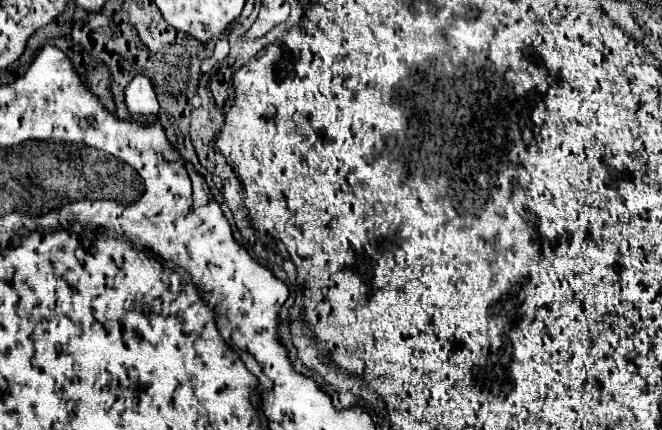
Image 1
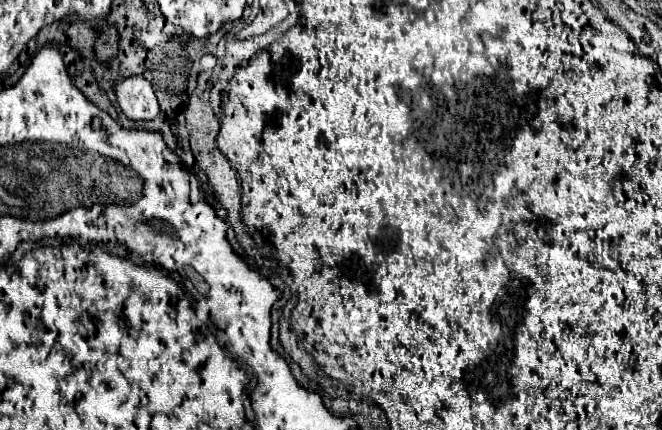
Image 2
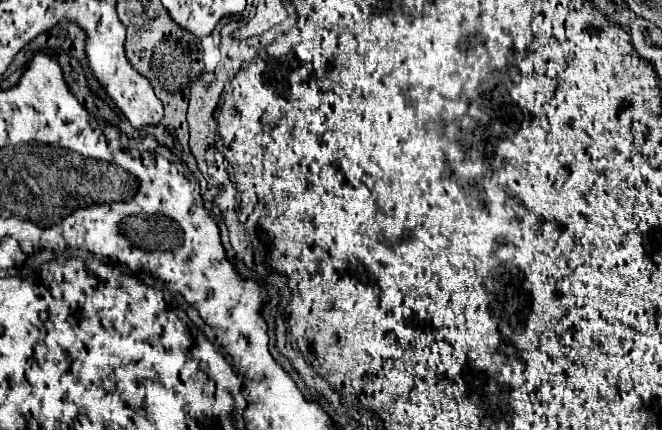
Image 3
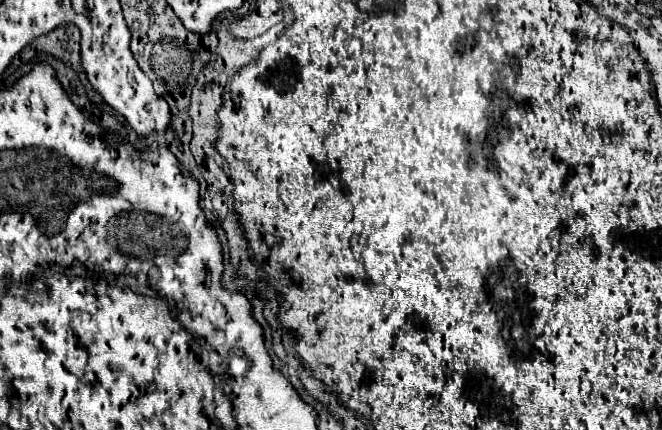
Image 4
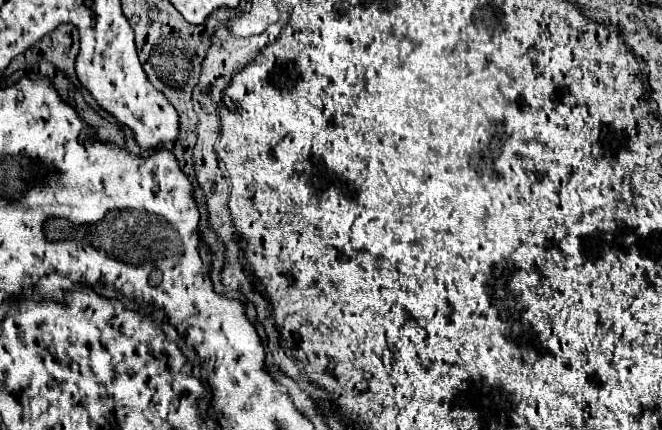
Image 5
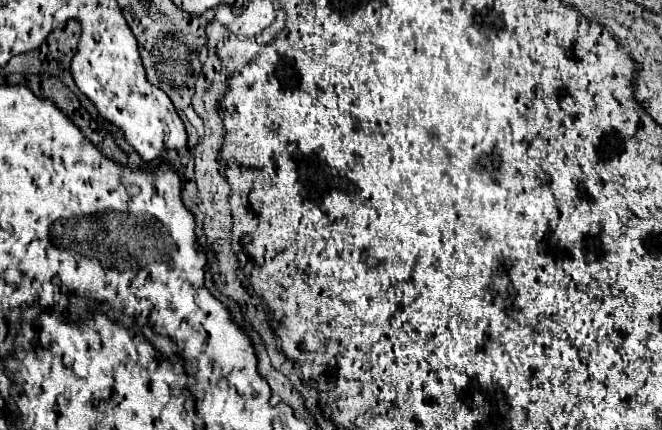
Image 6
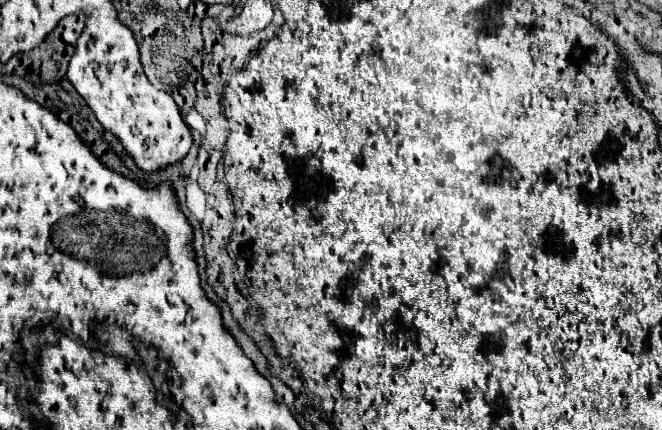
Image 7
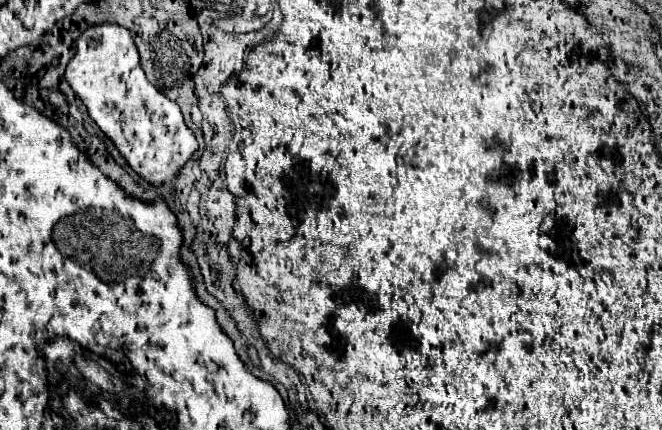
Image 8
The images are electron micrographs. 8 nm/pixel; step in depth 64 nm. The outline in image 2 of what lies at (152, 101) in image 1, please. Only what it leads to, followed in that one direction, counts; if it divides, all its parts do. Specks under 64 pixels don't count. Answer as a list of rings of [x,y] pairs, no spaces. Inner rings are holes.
[[[132,76],[118,82],[116,96],[122,112],[130,120],[152,120],[160,112],[152,84],[144,76]]]

